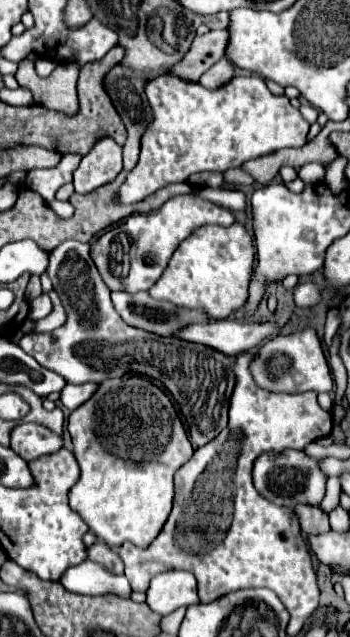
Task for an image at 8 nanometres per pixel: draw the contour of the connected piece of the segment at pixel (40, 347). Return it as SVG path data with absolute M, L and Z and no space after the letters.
M77 240L61 242L61 246L49 254L47 272L53 284L61 284L61 302L67 312L67 322L63 328L47 334L25 334L19 342L41 366L61 374L69 384L99 384L125 374L159 380L179 404L195 446L205 446L227 426L229 398L237 382L233 374L235 356L209 350L209 346L199 346L195 342L161 338L147 330L127 326L113 308L109 298L111 290L101 280L89 256L89 244Z

